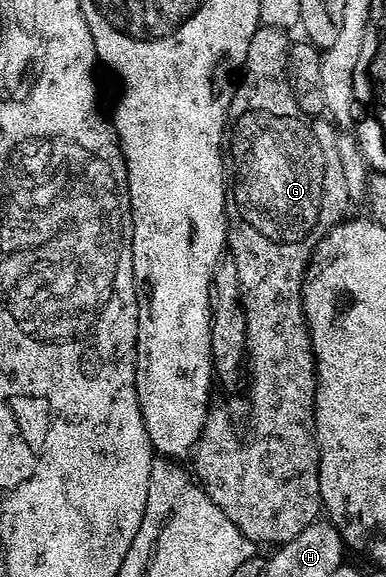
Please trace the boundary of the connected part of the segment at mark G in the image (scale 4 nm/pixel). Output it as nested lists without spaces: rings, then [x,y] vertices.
[[[260,25],[258,29],[253,33],[253,37],[249,41],[249,53],[245,57],[241,68],[241,76],[243,80],[237,83],[231,96],[231,108],[227,110],[226,122],[229,124],[229,142],[226,144],[225,151],[229,156],[229,174],[225,179],[225,186],[227,189],[227,247],[229,248],[229,258],[237,265],[237,277],[241,277],[241,297],[243,298],[243,308],[245,309],[245,321],[247,322],[247,354],[245,356],[245,367],[249,372],[249,379],[251,375],[251,432],[248,435],[239,435],[239,431],[235,428],[235,423],[226,415],[223,411],[215,411],[215,409],[208,410],[207,420],[203,426],[203,432],[201,437],[195,442],[195,449],[193,452],[193,460],[195,459],[195,471],[193,470],[194,478],[197,480],[200,487],[202,487],[204,493],[210,497],[222,513],[225,513],[229,520],[233,521],[237,529],[245,535],[245,537],[252,540],[256,545],[262,545],[262,543],[271,543],[270,545],[282,545],[293,541],[293,537],[297,537],[297,533],[301,533],[301,529],[305,529],[309,524],[316,522],[321,515],[321,504],[323,498],[321,497],[321,481],[319,480],[319,446],[315,440],[315,353],[311,349],[311,334],[307,328],[307,318],[303,312],[303,275],[307,272],[307,263],[311,259],[311,254],[315,251],[315,247],[326,235],[328,235],[334,227],[348,214],[347,206],[349,206],[349,200],[347,198],[347,190],[345,189],[345,172],[341,169],[341,156],[337,153],[337,131],[334,126],[326,118],[315,117],[301,113],[301,109],[297,105],[295,100],[295,92],[289,82],[289,76],[287,74],[287,53],[289,50],[289,38],[287,39],[288,32],[282,27],[269,27],[266,25]]]

